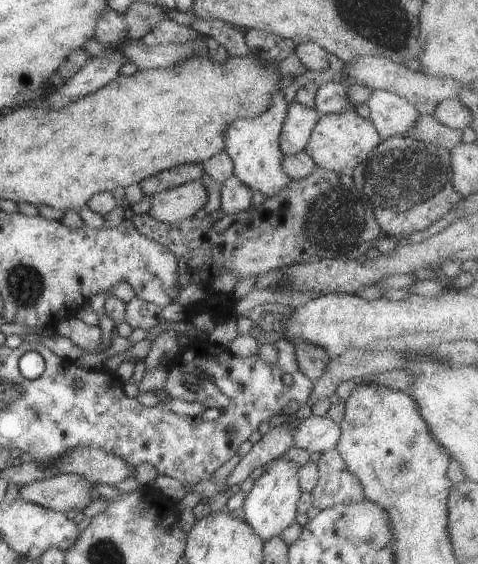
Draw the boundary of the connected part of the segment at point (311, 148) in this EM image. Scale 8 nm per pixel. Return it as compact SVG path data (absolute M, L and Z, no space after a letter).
M349 110L322 116L315 125L305 152L314 160L316 166L345 173L351 172L360 162L369 157L370 150L383 141L375 125L369 119L362 118L355 110Z

